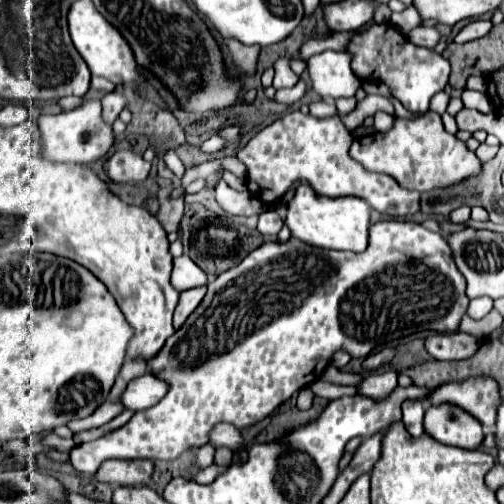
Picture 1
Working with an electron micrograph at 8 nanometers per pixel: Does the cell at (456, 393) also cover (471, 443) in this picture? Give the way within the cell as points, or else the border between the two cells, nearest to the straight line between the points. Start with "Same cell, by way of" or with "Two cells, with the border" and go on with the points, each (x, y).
Two cells, with the border (426, 406), (450, 406), (460, 408), (460, 411), (465, 411), (468, 415), (471, 415), (472, 419), (477, 419), (480, 422), (480, 425), (486, 431)

